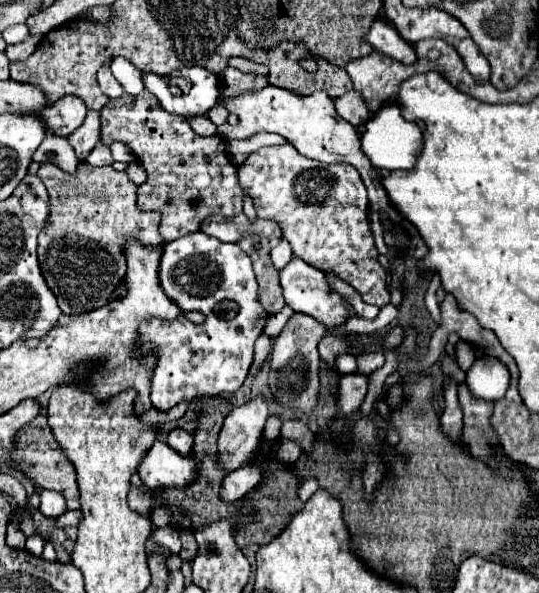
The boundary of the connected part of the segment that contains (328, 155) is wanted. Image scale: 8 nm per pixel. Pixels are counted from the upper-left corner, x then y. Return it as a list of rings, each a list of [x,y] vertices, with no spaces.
[[[265,86],[259,92],[243,94],[243,96],[225,100],[223,106],[229,112],[235,112],[243,126],[219,126],[217,133],[220,136],[227,138],[227,140],[243,140],[255,132],[275,132],[275,134],[281,134],[283,138],[287,138],[289,144],[295,146],[305,158],[319,160],[325,164],[347,162],[359,172],[359,176],[365,184],[365,188],[369,192],[371,210],[379,212],[379,216],[385,214],[387,222],[391,220],[393,206],[391,206],[385,190],[381,188],[377,170],[371,166],[371,162],[367,160],[367,156],[361,150],[361,140],[357,140],[357,130],[349,122],[345,122],[343,118],[337,116],[333,100],[327,94],[317,92],[311,98],[299,98],[297,94],[293,94],[289,90],[281,90],[277,86]]]

